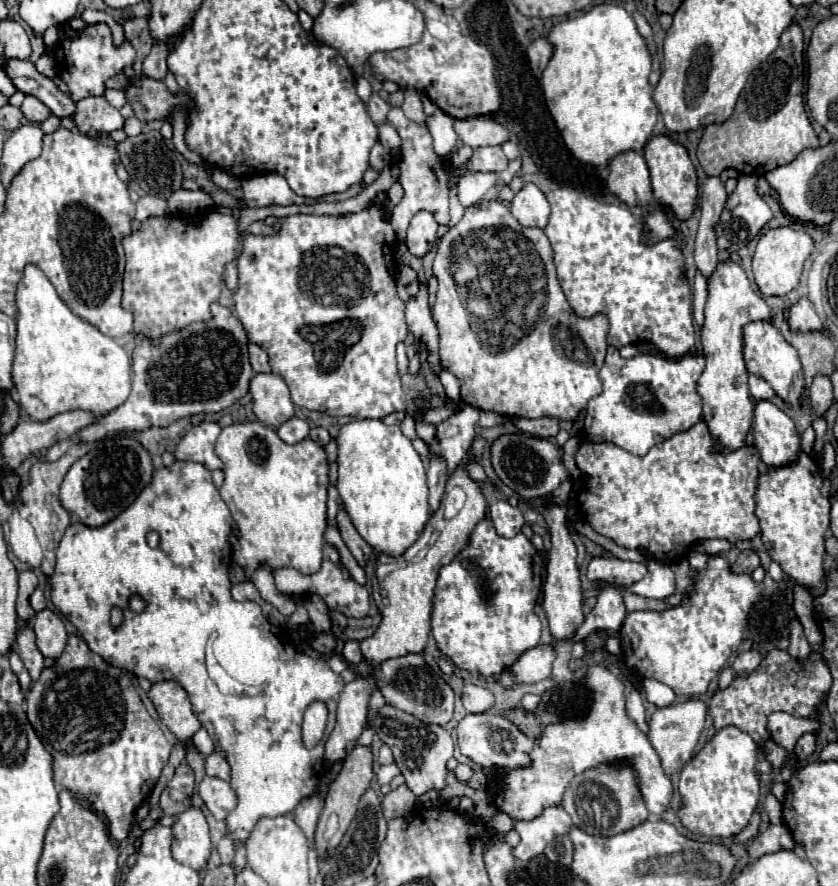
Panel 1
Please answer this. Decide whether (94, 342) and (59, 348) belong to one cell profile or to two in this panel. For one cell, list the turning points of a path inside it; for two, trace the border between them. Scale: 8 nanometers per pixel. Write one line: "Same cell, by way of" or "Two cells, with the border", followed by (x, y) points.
Same cell, by way of (80, 355)

